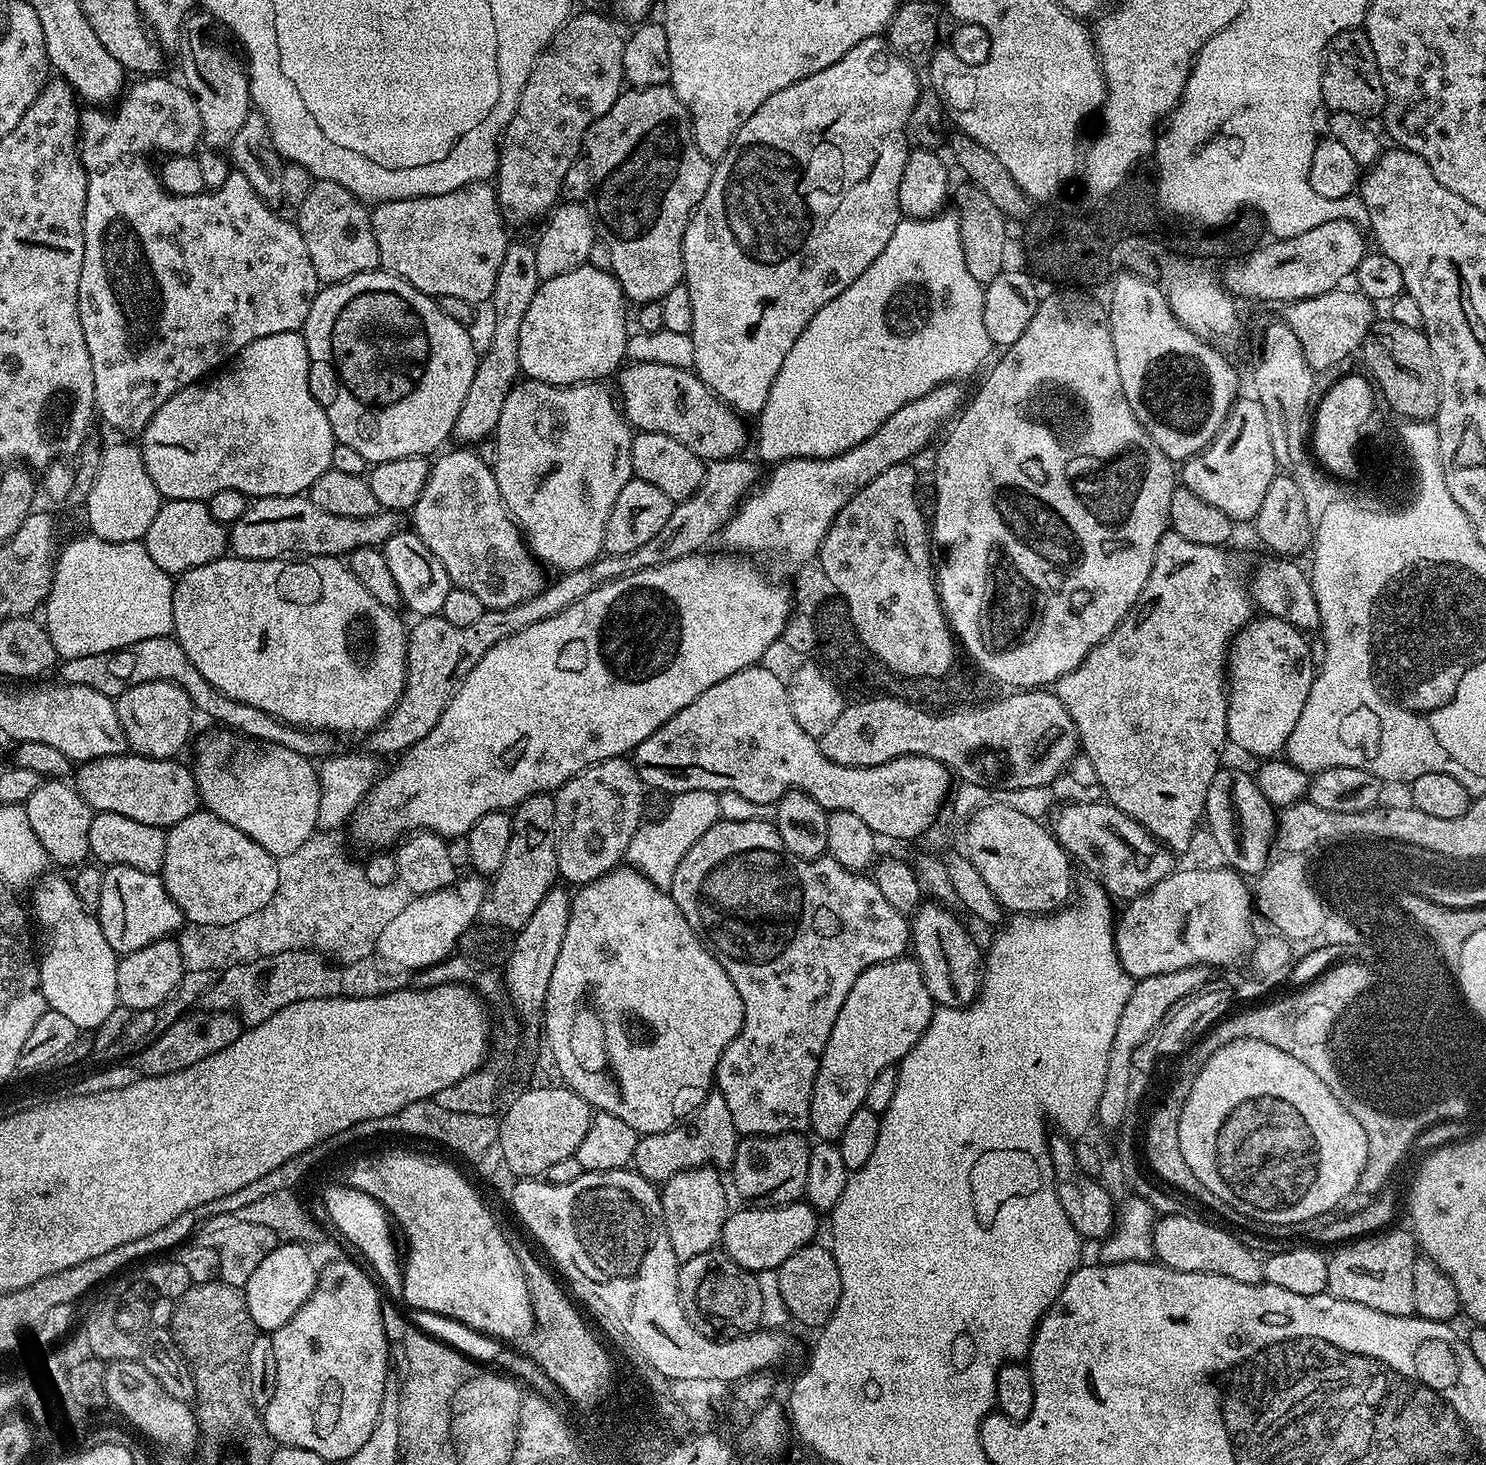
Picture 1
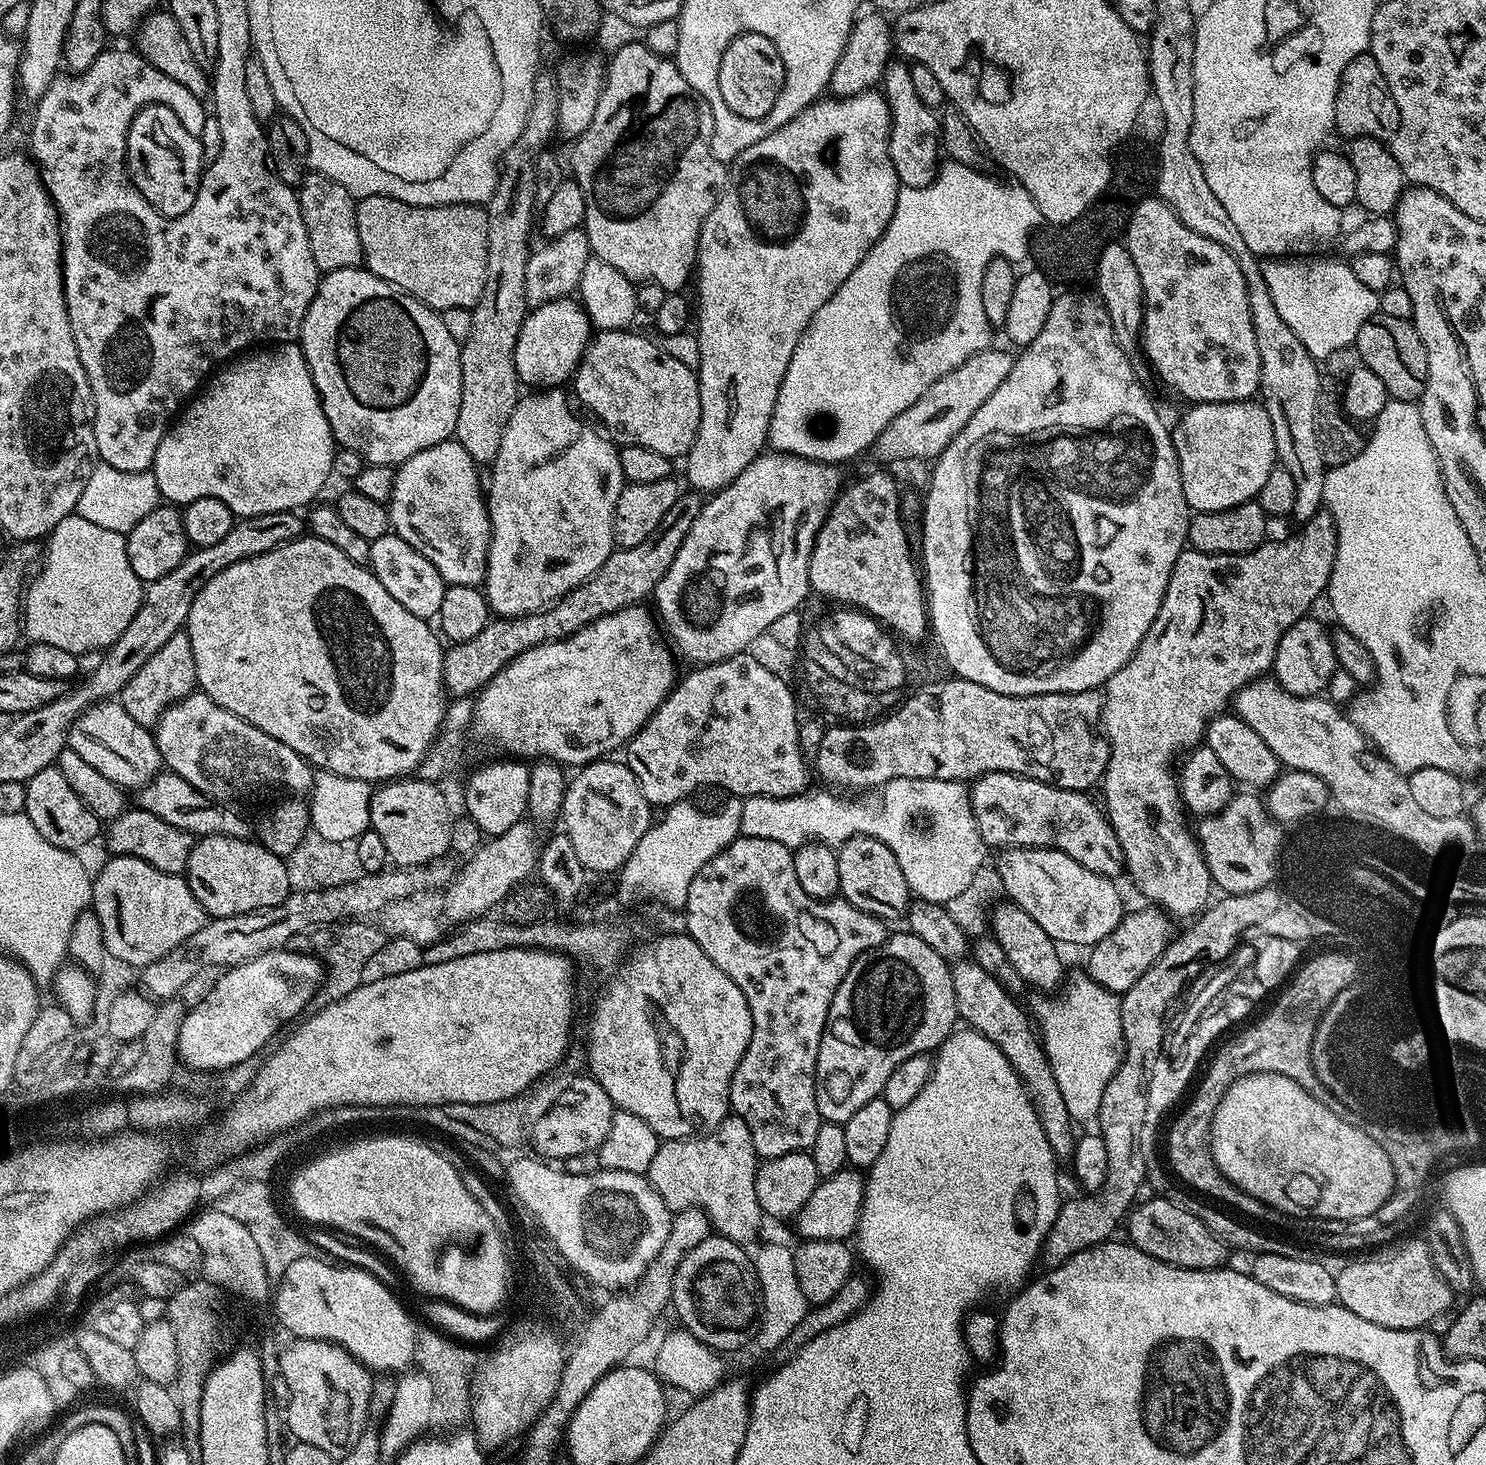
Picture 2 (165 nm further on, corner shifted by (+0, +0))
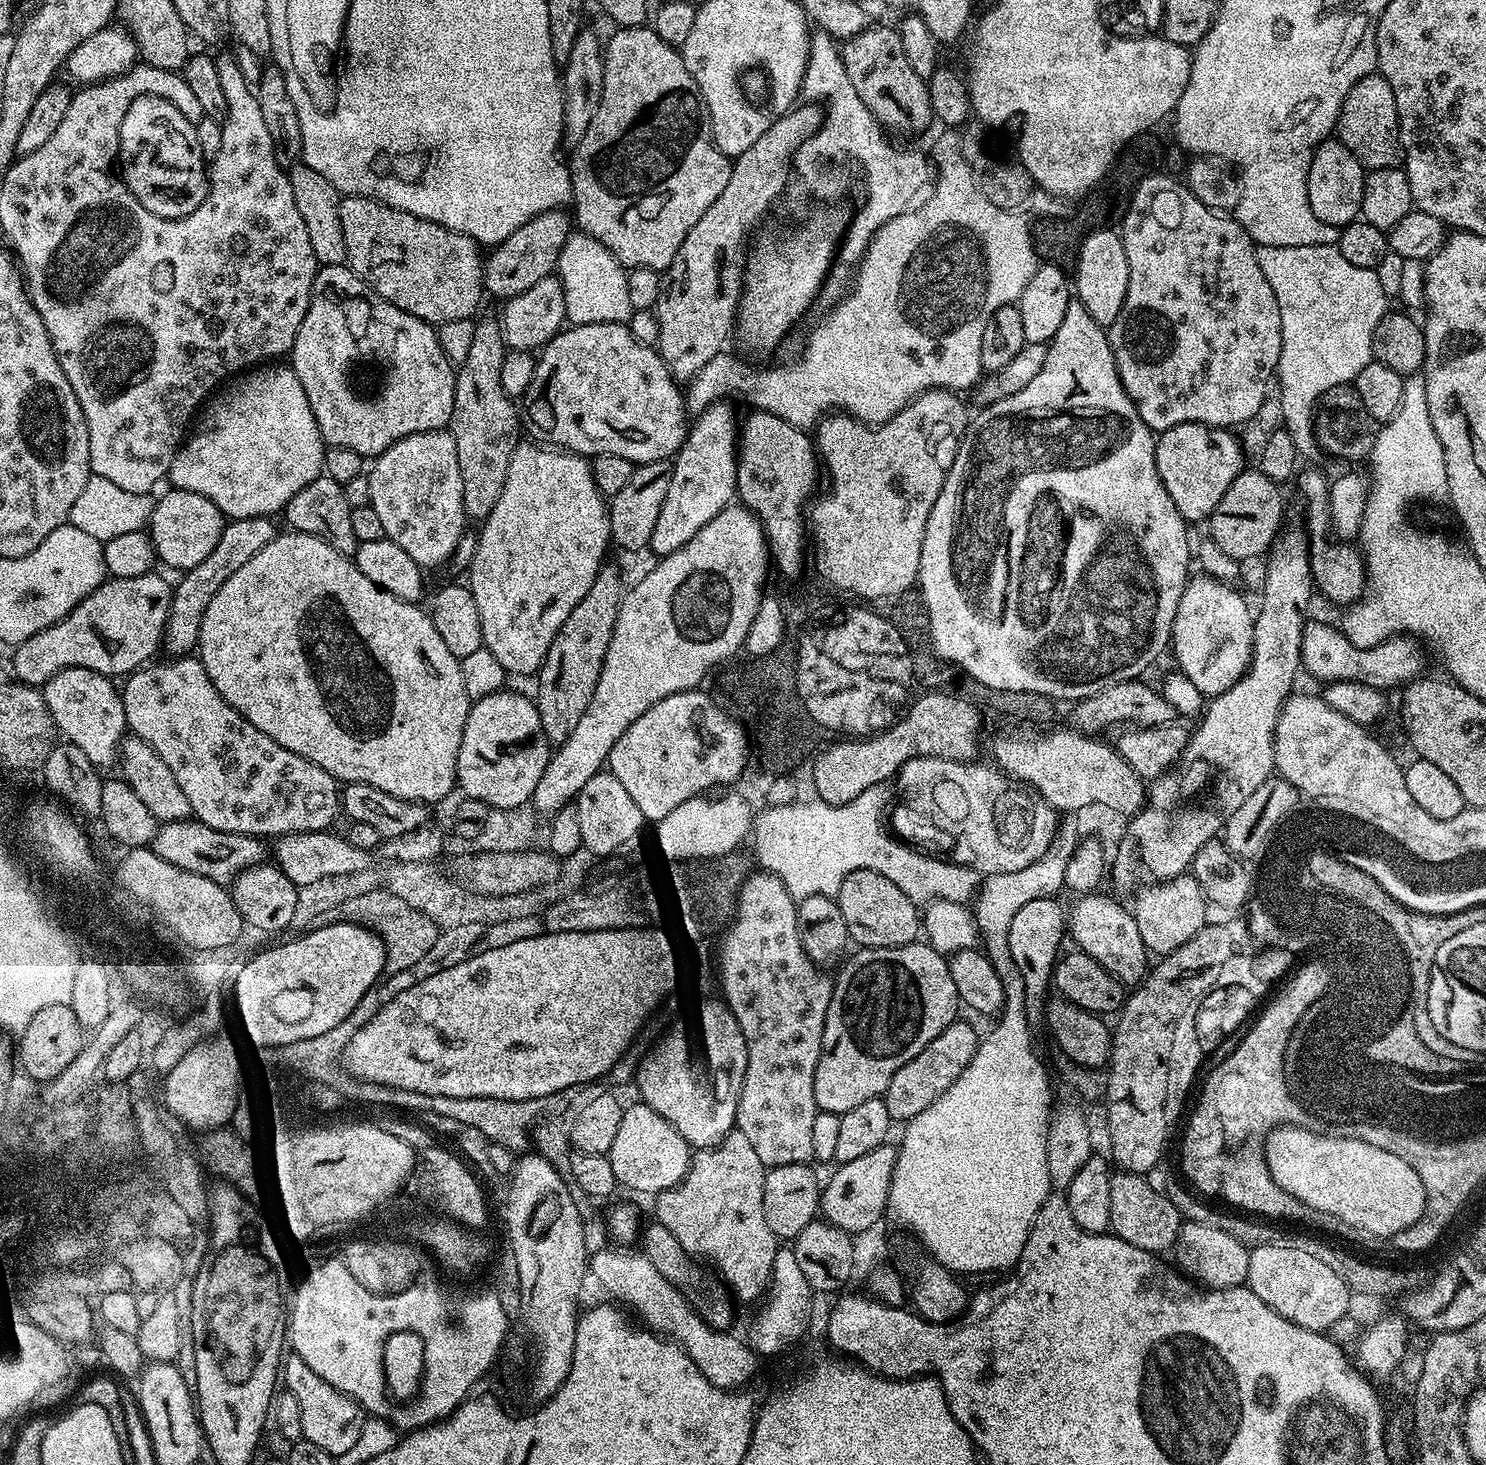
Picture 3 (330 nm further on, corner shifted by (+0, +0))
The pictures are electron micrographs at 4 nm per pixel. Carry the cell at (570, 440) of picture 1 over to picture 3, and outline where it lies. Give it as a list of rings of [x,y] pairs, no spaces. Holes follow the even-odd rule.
[[[517,443],[514,454],[510,458],[510,470],[506,470],[506,482],[502,486],[502,494],[498,498],[498,502],[494,502],[494,510],[490,510],[490,514],[482,522],[481,528],[484,529],[476,536],[476,549],[472,555],[472,562],[466,569],[466,575],[468,575],[466,586],[474,594],[474,603],[478,605],[478,619],[482,621],[484,647],[492,651],[494,658],[498,658],[498,662],[502,662],[505,673],[512,675],[513,672],[516,676],[529,675],[528,677],[531,677],[540,671],[550,642],[554,642],[562,622],[566,622],[566,618],[570,618],[570,610],[574,610],[574,606],[578,606],[578,602],[582,602],[582,598],[586,598],[586,590],[590,590],[590,586],[596,580],[596,575],[599,574],[606,560],[604,555],[607,554],[608,548],[610,549],[612,531],[608,517],[608,504],[605,496],[598,490],[598,486],[594,486],[592,466],[589,461],[585,457],[567,450],[557,450],[552,446],[543,448],[540,444],[524,443]]]

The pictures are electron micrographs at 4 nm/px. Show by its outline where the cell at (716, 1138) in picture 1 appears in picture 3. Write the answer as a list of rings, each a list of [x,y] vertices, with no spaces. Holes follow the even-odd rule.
[[[734,1130],[730,1133],[730,1135],[727,1138],[725,1138],[725,1140],[723,1140],[723,1142],[716,1145],[715,1148],[702,1148],[702,1149],[693,1151],[691,1153],[691,1156],[688,1162],[688,1173],[686,1173],[686,1175],[684,1175],[684,1177],[681,1178],[681,1180],[679,1180],[678,1183],[675,1184],[675,1186],[673,1186],[672,1188],[666,1189],[666,1191],[659,1193],[659,1195],[655,1197],[655,1200],[656,1200],[656,1216],[654,1216],[655,1223],[661,1224],[662,1226],[666,1226],[666,1230],[670,1230],[670,1234],[674,1234],[674,1238],[676,1239],[677,1242],[680,1243],[680,1247],[683,1248],[684,1251],[687,1252],[689,1256],[695,1258],[697,1261],[700,1261],[700,1262],[705,1262],[704,1260],[709,1260],[710,1263],[716,1264],[717,1270],[715,1269],[715,1271],[718,1273],[719,1279],[723,1281],[723,1283],[727,1285],[729,1289],[731,1289],[737,1301],[758,1299],[761,1293],[762,1293],[761,1296],[765,1293],[766,1287],[769,1285],[769,1282],[772,1279],[772,1267],[774,1266],[774,1258],[776,1257],[776,1250],[778,1247],[778,1238],[774,1234],[774,1230],[770,1230],[770,1226],[766,1226],[766,1210],[762,1206],[762,1194],[764,1193],[765,1171],[766,1169],[764,1167],[764,1163],[762,1162],[762,1158],[758,1158],[758,1154],[754,1150],[754,1145],[750,1143],[750,1138],[746,1138],[746,1134],[742,1134],[740,1131]]]

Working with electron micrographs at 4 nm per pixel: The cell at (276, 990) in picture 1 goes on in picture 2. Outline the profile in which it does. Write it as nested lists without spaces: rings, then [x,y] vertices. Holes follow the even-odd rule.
[[[342,923],[331,925],[330,931],[323,930],[321,927],[312,926],[309,932],[306,930],[296,931],[292,936],[290,945],[293,952],[307,952],[316,957],[321,965],[326,969],[326,975],[323,977],[319,995],[327,998],[329,1001],[342,998],[350,994],[350,990],[361,987],[362,984],[362,966],[366,966],[366,961],[373,955],[386,939],[386,935],[381,931],[375,931],[371,923],[364,923],[357,927],[345,927]],[[334,935],[346,937],[351,940],[332,940]],[[364,938],[365,940],[360,940]]]

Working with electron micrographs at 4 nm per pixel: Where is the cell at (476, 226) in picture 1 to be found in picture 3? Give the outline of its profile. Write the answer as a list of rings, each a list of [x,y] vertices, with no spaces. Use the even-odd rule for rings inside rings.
[[[344,196],[340,202],[340,221],[342,238],[346,238],[347,267],[361,276],[379,296],[386,298],[386,302],[433,326],[477,315],[476,307],[486,296],[484,260],[481,245],[471,237],[365,196]]]

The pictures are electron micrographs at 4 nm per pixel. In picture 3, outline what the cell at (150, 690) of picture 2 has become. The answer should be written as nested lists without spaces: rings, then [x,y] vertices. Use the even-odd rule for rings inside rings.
[[[255,516],[254,518],[242,518],[241,520],[229,519],[222,530],[222,538],[218,538],[218,546],[214,546],[213,552],[206,558],[202,558],[202,562],[198,562],[198,566],[194,566],[189,572],[183,573],[179,577],[180,581],[175,581],[172,589],[172,601],[170,602],[170,614],[164,627],[164,642],[162,645],[163,651],[169,657],[175,658],[197,651],[200,643],[202,614],[206,614],[206,606],[210,606],[210,598],[214,598],[214,594],[218,594],[218,586],[222,586],[222,582],[226,582],[226,578],[230,578],[230,574],[234,574],[234,570],[238,570],[238,566],[246,566],[246,562],[250,562],[250,558],[254,558],[254,554],[258,554],[258,550],[262,550],[262,546],[266,546],[276,537],[278,534],[276,522],[275,519],[267,516]]]

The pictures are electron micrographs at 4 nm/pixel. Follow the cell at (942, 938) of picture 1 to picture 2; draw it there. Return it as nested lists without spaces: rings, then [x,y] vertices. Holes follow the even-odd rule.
[[[957,960],[951,965],[951,970],[957,1017],[963,1023],[965,1020],[968,1023],[965,1025],[971,1031],[981,1032],[985,1038],[998,1046],[998,1050],[1002,1050],[1009,1069],[1022,1085],[1025,1094],[1028,1095],[1028,1101],[1038,1114],[1042,1139],[1050,1142],[1050,1150],[1056,1157],[1071,1157],[1074,1121],[1070,1110],[1066,1110],[1062,1090],[1054,1078],[1054,1070],[1050,1070],[1048,1055],[1044,1052],[1043,1043],[1029,1013],[1025,1009],[1024,1013],[1016,1005],[1017,999],[1010,996],[1001,984],[994,982],[994,978],[990,978],[990,974],[986,974],[986,970],[982,970],[982,966],[978,966],[975,960]]]

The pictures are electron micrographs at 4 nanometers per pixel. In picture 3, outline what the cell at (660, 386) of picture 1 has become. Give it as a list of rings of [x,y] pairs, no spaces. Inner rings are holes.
[[[627,323],[623,324],[572,324],[556,333],[556,337],[549,340],[539,353],[532,369],[532,384],[526,393],[527,399],[532,399],[536,407],[536,420],[544,424],[548,432],[552,432],[551,443],[561,449],[577,453],[585,458],[591,458],[598,454],[618,454],[618,458],[626,458],[633,466],[658,462],[659,460],[671,461],[684,445],[684,439],[688,437],[690,417],[688,409],[684,407],[685,393],[675,376],[666,366],[666,362],[660,357],[659,351],[653,345],[643,344],[632,337]]]

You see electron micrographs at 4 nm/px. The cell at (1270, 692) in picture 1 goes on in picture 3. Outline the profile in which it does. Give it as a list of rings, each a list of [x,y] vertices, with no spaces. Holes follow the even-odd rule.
[[[1305,623],[1302,634],[1302,646],[1300,647],[1300,662],[1305,673],[1309,672],[1316,680],[1326,680],[1325,682],[1356,680],[1358,683],[1365,683],[1366,686],[1389,690],[1388,688],[1399,689],[1407,686],[1421,675],[1420,672],[1420,648],[1421,645],[1415,639],[1401,634],[1393,636],[1390,640],[1384,640],[1373,648],[1359,648],[1346,638],[1339,627],[1331,628],[1328,624]]]

